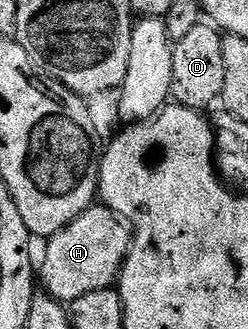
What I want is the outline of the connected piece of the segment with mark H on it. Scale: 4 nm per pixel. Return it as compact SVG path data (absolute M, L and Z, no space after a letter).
M94 204L84 210L67 228L44 243L45 255L39 258L39 282L44 293L56 302L68 304L87 296L87 292L110 289L120 279L121 265L129 255L131 230L113 210Z

